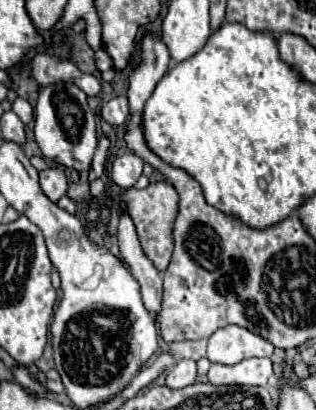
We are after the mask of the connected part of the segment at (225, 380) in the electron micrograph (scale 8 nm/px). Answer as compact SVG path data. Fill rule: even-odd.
M249 358L233 366L211 364L207 378L213 386L267 386L271 374L273 366L269 358Z

